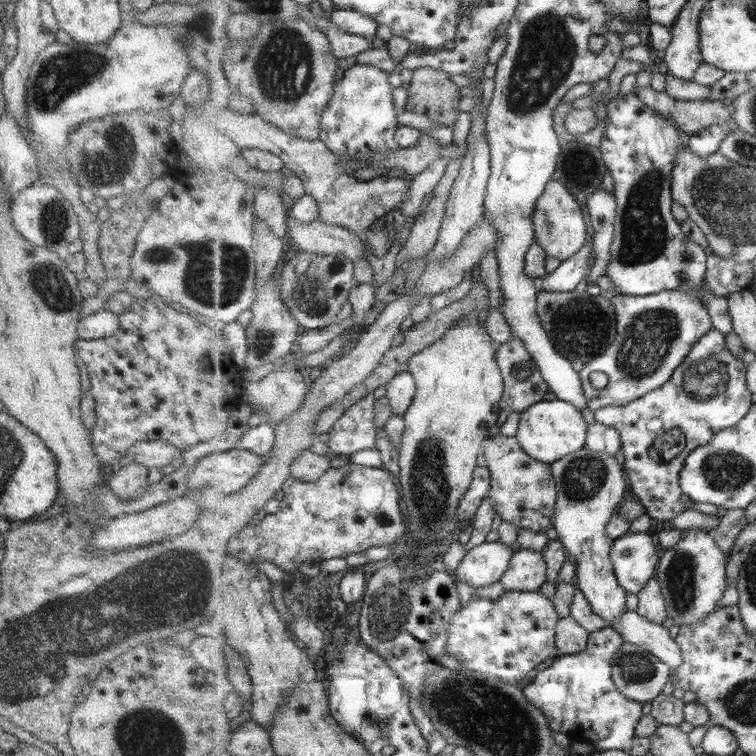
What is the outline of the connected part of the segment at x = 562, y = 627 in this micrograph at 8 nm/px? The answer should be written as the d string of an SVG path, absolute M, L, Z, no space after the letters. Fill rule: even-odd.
M569 616L559 620L556 628L556 643L563 655L579 654L587 650L589 637L589 631L581 626L576 618Z

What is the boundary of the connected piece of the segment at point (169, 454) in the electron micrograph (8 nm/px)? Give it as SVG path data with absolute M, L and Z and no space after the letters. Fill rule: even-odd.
M151 440L136 442L126 449L125 455L133 457L135 463L141 464L147 469L161 469L169 465L179 455L179 452L181 453L167 441Z

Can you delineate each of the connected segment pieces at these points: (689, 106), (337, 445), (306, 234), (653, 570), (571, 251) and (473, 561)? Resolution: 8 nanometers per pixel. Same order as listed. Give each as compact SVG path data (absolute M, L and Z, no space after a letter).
M653 88L635 89L636 93L650 107L656 108L665 118L670 119L687 138L711 124L723 124L734 127L734 111L723 102L700 100L683 101L671 98L664 90L657 92Z
M373 393L353 405L328 432L328 447L337 455L350 456L375 449L380 430L376 426L376 399Z
M291 205L288 206L287 225L297 249L323 255L347 254L353 262L367 256L362 234L351 232L343 226L323 224L320 219L311 224L302 224L301 220L293 218Z
M645 532L627 533L614 540L611 559L617 579L629 594L639 596L649 581L656 577L661 551Z
M557 180L549 181L545 192L541 195L534 212L536 242L541 244L549 256L559 261L569 260L587 243L587 222L581 210L580 202Z
M484 542L472 548L458 564L455 578L472 587L489 586L500 582L509 570L517 549L497 542Z

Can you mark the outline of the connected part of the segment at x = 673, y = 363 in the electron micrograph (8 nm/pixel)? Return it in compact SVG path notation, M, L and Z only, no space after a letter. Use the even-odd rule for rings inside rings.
M683 283L677 290L663 291L649 296L617 294L612 298L612 303L615 305L618 318L617 336L613 344L600 357L593 358L580 371L583 390L589 400L589 408L593 411L611 405L625 406L643 398L651 391L660 389L671 380L677 368L693 350L693 346L713 328L711 314L705 307L705 303L695 295L695 290L689 283ZM593 372L603 372L609 378L608 384L602 389L593 388L591 384Z

